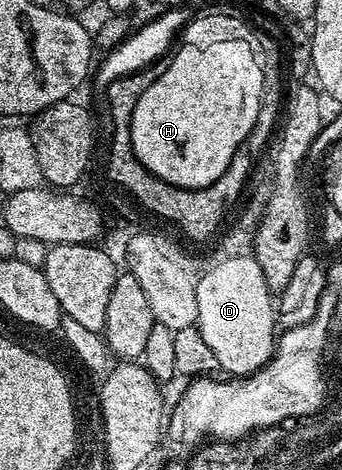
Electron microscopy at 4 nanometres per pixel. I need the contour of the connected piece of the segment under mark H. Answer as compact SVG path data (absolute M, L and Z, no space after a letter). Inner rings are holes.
M217 45L210 49L204 47L185 49L180 46L173 54L173 65L169 65L169 69L163 71L161 77L157 81L153 81L153 85L149 89L145 89L141 101L137 101L137 109L131 118L131 144L135 150L137 161L141 161L141 165L145 165L145 169L149 173L153 173L161 181L173 184L174 187L184 187L192 191L201 189L207 183L217 181L217 177L221 177L223 168L229 165L233 153L241 150L241 145L246 144L248 140L248 135L254 127L256 111L261 105L262 89L262 73L253 63L251 49L244 49L241 45Z

